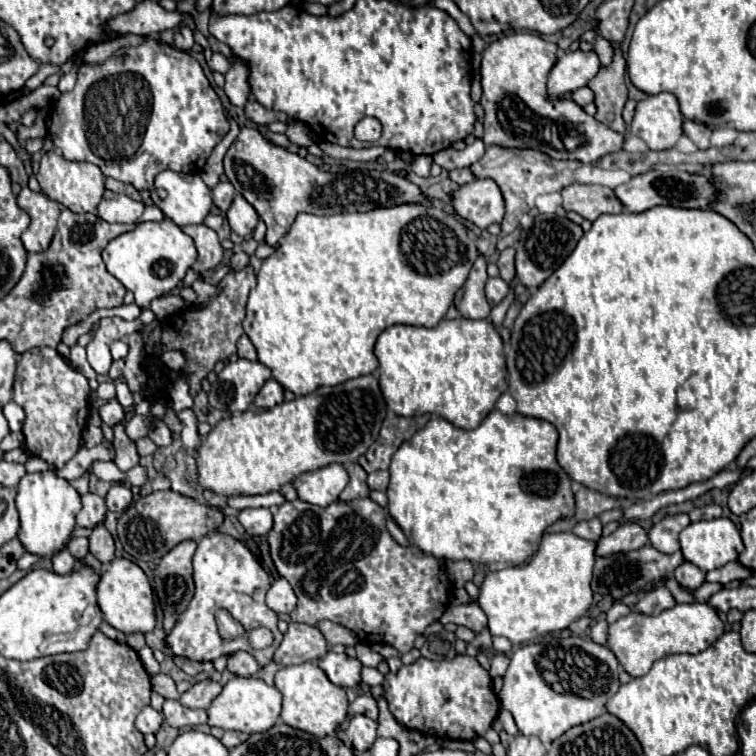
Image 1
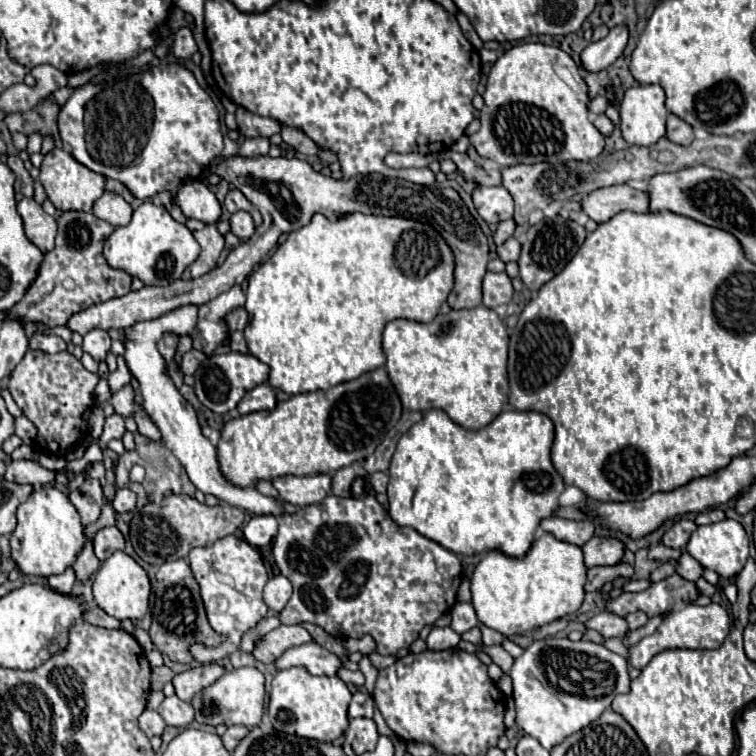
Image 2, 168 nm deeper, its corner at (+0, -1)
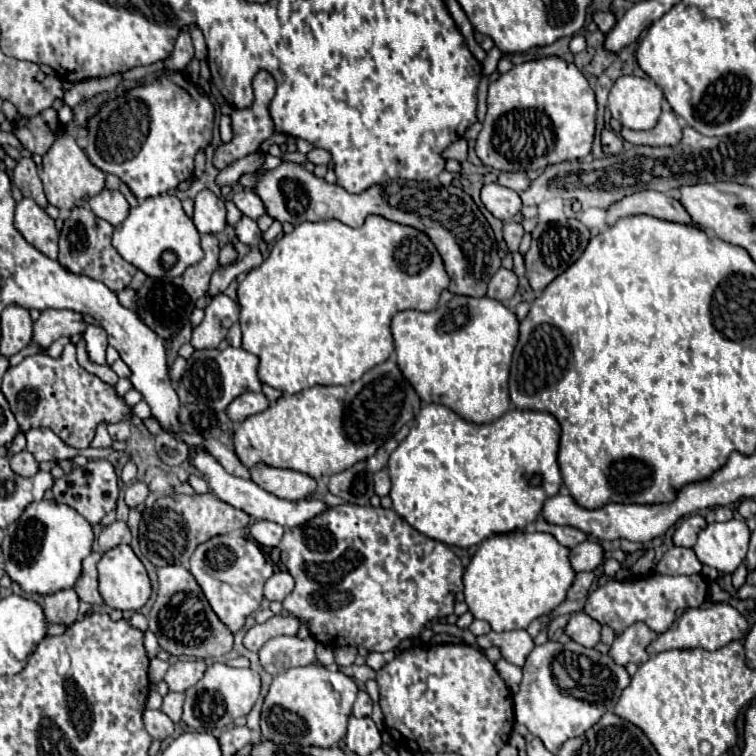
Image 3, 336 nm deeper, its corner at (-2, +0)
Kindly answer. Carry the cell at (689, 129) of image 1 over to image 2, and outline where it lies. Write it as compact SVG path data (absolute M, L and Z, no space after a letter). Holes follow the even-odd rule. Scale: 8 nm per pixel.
M670 113L666 117L666 137L678 145L690 145L694 141L694 131L686 121Z

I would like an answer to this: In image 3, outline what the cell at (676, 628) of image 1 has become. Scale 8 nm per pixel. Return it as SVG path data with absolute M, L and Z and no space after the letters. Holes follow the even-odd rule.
M714 604L710 608L688 608L682 616L676 618L676 622L662 632L646 650L650 656L664 652L664 650L672 650L672 648L704 648L704 650L718 650L722 646L726 646L732 640L742 640L748 632L748 622L744 620L744 616L732 608L730 604Z

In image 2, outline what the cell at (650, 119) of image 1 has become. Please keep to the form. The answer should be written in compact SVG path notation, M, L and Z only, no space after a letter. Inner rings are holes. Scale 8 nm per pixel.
M638 85L624 91L620 129L630 145L652 145L666 135L666 105L660 85Z

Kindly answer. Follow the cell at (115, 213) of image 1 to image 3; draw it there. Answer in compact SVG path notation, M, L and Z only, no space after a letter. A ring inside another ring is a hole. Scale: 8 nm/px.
M102 190L100 194L88 200L88 206L98 218L108 220L112 226L124 222L124 218L128 218L130 212L130 206L120 190Z

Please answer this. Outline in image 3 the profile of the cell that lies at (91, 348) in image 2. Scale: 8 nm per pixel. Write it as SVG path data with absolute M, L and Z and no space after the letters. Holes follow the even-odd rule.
M90 324L84 332L84 340L86 340L86 350L88 350L88 358L94 364L106 364L106 346L108 346L108 336L104 334L104 330L96 324Z

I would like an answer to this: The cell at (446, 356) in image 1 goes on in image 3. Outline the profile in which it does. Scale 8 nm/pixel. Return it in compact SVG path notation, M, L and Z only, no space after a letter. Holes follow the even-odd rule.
M454 296L448 306L432 312L398 312L392 318L392 336L396 362L422 404L444 404L474 424L494 422L510 408L508 376L518 320L498 300Z

